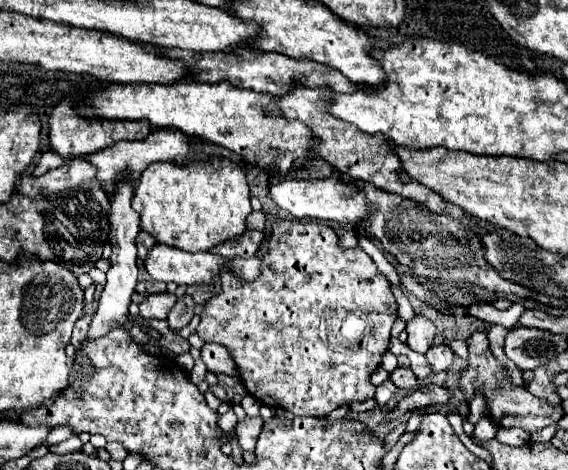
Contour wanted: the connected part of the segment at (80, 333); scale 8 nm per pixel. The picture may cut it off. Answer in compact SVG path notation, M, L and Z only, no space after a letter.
M81 317L77 320L70 339L70 343L72 343L76 349L79 349L81 344L84 342L89 329L89 325L87 325L87 323L83 323L83 321L87 321L87 319L83 319L83 317Z

